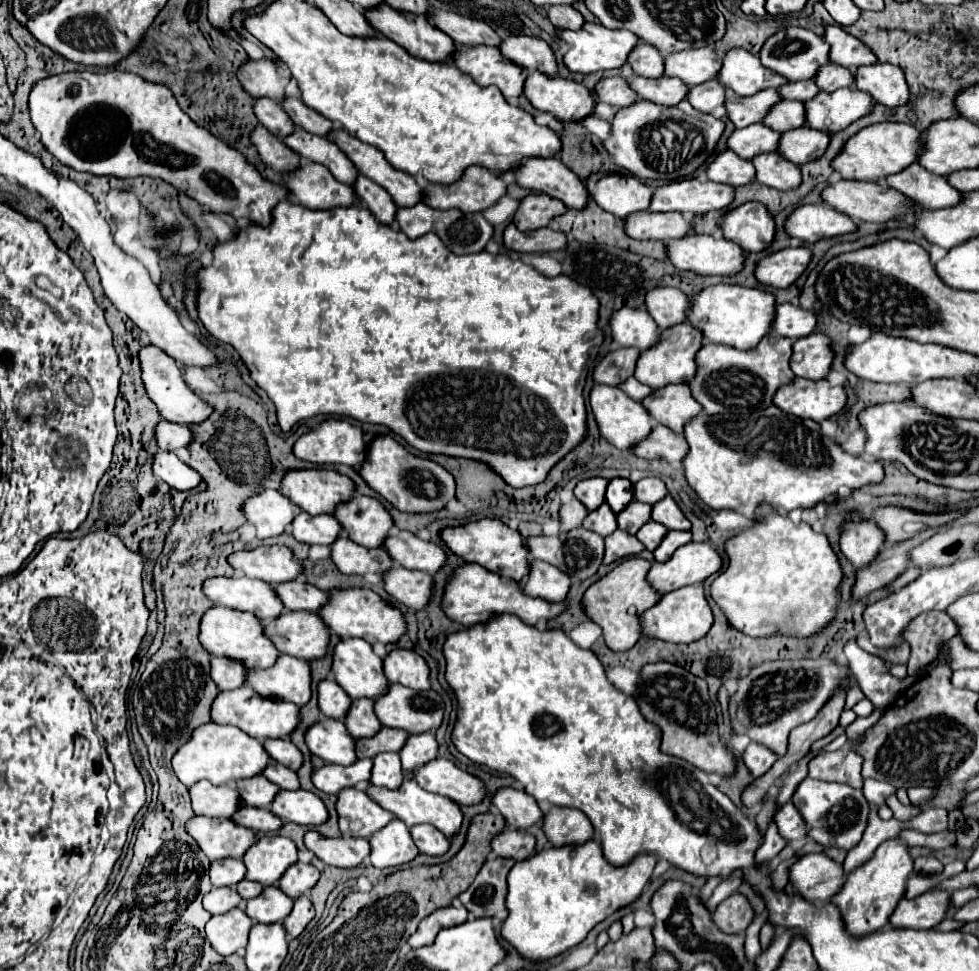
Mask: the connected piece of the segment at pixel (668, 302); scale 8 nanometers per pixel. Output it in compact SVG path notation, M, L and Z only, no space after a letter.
M658 288L646 294L646 310L662 330L688 322L690 298L678 288Z

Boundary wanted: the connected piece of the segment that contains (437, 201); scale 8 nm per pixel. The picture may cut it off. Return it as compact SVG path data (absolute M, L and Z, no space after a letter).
M470 170L458 186L426 186L424 202L438 210L462 210L482 212L494 206L504 194L506 184L502 178L494 178L490 170Z

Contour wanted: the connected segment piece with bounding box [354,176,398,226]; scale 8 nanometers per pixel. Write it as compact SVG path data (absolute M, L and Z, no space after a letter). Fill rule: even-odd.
M358 176L358 182L354 184L356 194L362 198L362 202L368 206L368 210L386 226L390 226L396 220L398 206L394 204L392 196L376 182L372 182L366 176Z

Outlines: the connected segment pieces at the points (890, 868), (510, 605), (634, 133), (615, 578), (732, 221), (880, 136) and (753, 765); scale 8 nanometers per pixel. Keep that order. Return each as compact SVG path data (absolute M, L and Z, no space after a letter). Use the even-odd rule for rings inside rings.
M896 838L882 842L868 862L864 862L862 866L858 866L854 872L848 874L842 894L838 894L838 898L832 898L832 902L840 906L844 924L852 936L866 936L866 932L870 934L888 924L890 914L904 898L906 882L912 868L914 860L908 852L908 844Z
M464 564L454 572L452 580L446 586L446 596L444 596L442 606L444 606L444 612L452 620L462 624L464 628L470 628L474 624L484 624L492 618L492 614L514 614L522 622L536 626L536 622L542 618L552 620L552 618L558 618L562 612L566 612L566 604L562 602L554 604L542 598L532 598L524 594L522 586L516 580L502 580L498 574L478 564Z
M638 100L634 106L626 106L614 116L612 134L604 144L614 162L636 178L674 182L696 172L714 154L722 132L722 120L698 112L688 102L664 108L648 100Z
M632 556L622 564L618 564L610 574L594 582L584 594L586 612L596 624L602 626L604 640L612 650L622 650L622 652L630 650L642 638L640 616L662 598L662 594L654 590L654 586L650 586L650 582L646 580L650 568L652 562L640 556Z
M746 202L724 214L722 232L746 252L762 252L774 242L776 224L766 206L760 202Z
M882 122L860 130L852 136L842 154L834 160L836 172L840 172L848 180L862 180L862 182L882 182L890 174L898 174L908 168L924 150L924 140L914 126L898 124L898 122Z
M752 742L752 744L744 750L742 760L744 760L744 764L748 766L748 770L750 770L756 778L760 778L762 774L766 774L766 772L772 768L772 764L778 760L778 756L776 756L774 752L770 752L766 746Z

